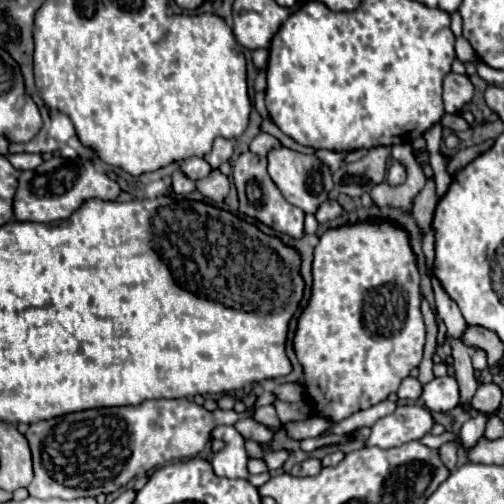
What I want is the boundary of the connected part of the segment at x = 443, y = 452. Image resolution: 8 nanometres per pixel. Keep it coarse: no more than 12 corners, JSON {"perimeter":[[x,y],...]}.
{"perimeter":[[454,442],[440,446],[440,460],[448,470],[456,468]]}

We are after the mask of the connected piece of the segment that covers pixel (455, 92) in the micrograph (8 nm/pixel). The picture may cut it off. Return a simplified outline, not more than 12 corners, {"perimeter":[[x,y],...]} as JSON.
{"perimeter":[[466,74],[444,78],[444,108],[458,112],[474,94]]}

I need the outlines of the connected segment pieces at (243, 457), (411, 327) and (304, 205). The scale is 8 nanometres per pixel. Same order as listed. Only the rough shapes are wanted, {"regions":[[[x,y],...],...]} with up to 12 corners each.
{"regions":[[[218,426],[212,437],[224,440],[224,450],[212,458],[216,476],[247,478],[255,487],[269,472],[251,475],[244,438],[234,426]],[[408,232],[314,248],[294,350],[332,420],[386,400],[426,326]],[[268,152],[268,174],[290,204],[312,214],[334,186],[316,154]]]}

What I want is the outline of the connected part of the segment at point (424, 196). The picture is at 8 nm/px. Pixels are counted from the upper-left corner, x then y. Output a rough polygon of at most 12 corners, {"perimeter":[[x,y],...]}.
{"perimeter":[[434,178],[414,200],[414,218],[426,232],[438,198]]}

